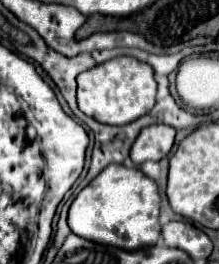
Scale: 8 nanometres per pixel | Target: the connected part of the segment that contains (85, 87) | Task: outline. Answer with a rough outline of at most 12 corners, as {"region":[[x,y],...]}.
{"region":[[115,57],[77,77],[77,105],[127,125],[155,105],[147,63]]}

